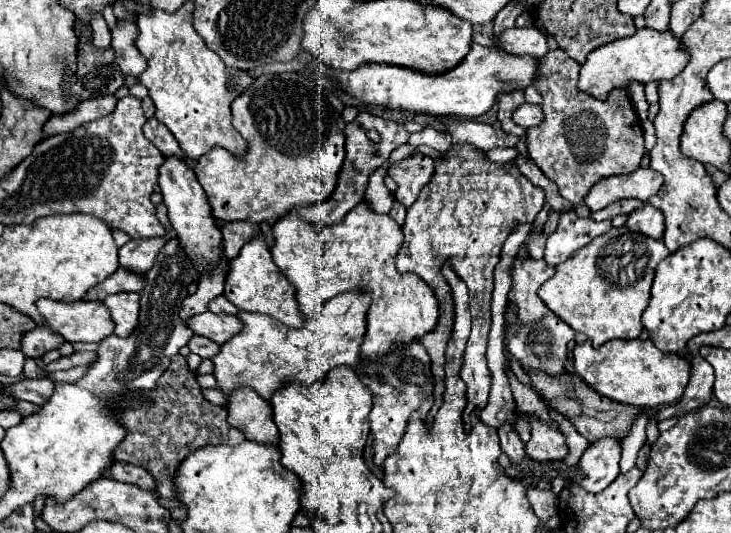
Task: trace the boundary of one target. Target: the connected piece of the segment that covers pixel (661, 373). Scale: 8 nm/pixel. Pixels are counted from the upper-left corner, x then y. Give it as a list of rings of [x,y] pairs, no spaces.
[[[585,340],[583,344],[577,344],[573,348],[573,366],[575,372],[599,394],[613,398],[617,402],[623,404],[631,404],[631,406],[639,406],[639,408],[657,408],[663,404],[673,404],[683,396],[683,390],[689,382],[689,372],[691,366],[685,358],[681,356],[671,356],[661,352],[651,340],[609,340],[603,346],[599,346],[597,350],[591,346],[591,340]]]

